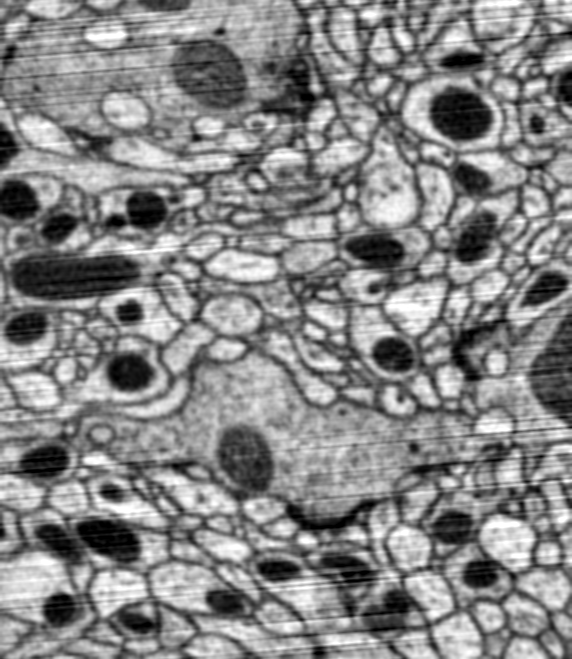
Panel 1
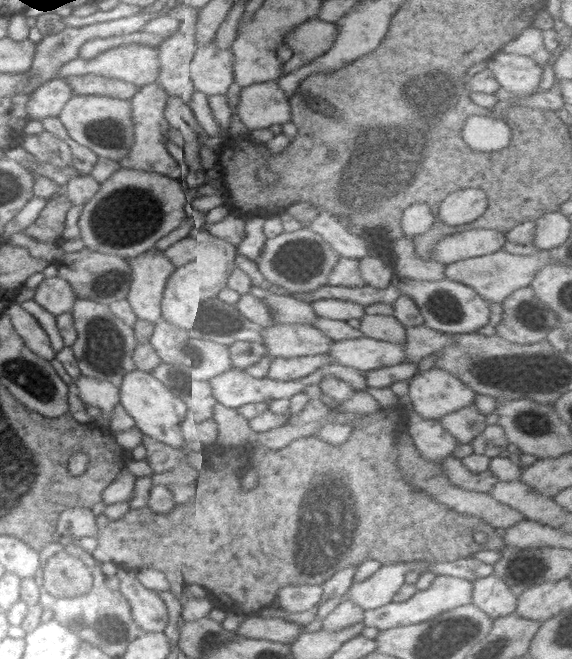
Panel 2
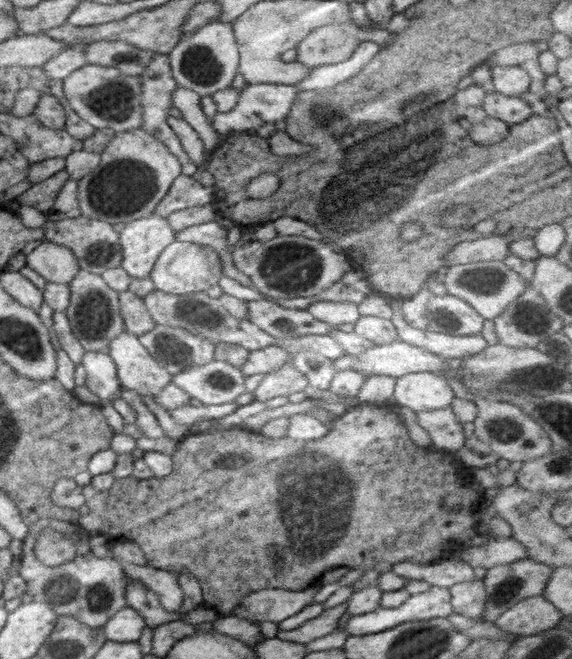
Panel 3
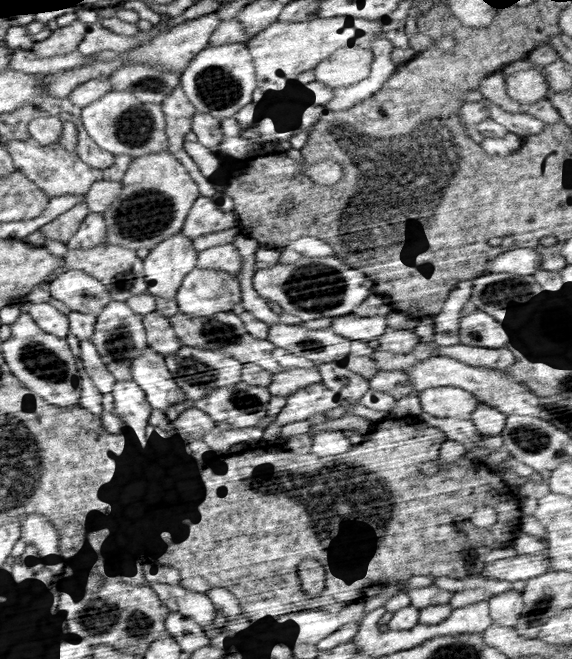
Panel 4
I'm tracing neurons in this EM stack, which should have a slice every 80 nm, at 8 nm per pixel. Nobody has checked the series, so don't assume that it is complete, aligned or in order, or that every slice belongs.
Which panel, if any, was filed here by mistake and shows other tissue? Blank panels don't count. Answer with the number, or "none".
none

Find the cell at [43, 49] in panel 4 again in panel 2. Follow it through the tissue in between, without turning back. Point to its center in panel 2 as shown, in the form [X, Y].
[53, 54]

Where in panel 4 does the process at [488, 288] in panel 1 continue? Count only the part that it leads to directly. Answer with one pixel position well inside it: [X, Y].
[131, 403]

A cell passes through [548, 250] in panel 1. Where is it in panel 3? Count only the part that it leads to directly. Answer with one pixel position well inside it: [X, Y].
[25, 293]

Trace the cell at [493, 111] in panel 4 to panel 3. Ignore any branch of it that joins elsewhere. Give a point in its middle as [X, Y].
[506, 108]

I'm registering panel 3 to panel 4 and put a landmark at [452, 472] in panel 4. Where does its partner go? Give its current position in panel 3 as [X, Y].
[420, 458]

